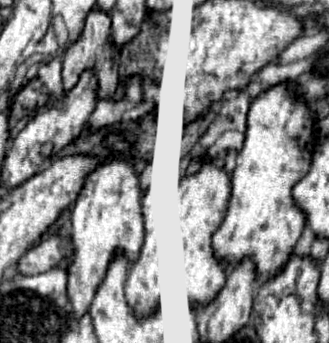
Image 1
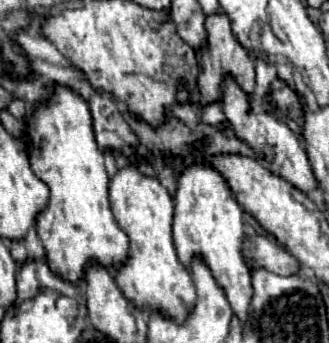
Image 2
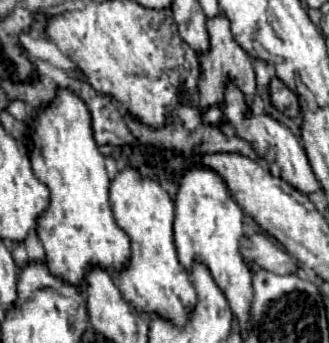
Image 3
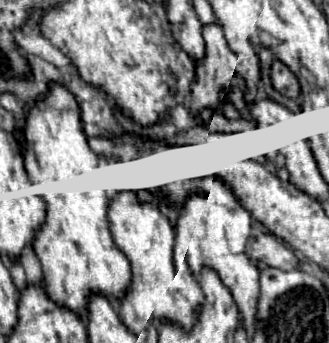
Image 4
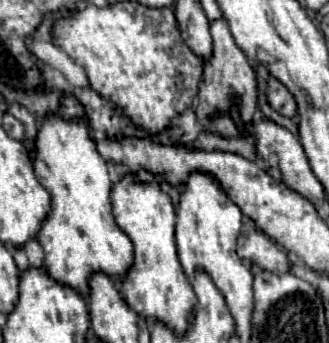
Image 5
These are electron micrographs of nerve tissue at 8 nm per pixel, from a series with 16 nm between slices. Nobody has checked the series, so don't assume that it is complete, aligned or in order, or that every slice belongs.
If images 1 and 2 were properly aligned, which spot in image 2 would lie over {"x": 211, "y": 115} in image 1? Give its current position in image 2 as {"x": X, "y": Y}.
{"x": 128, "y": 114}

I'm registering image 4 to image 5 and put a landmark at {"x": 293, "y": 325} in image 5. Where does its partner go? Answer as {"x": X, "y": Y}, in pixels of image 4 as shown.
{"x": 299, "y": 319}

